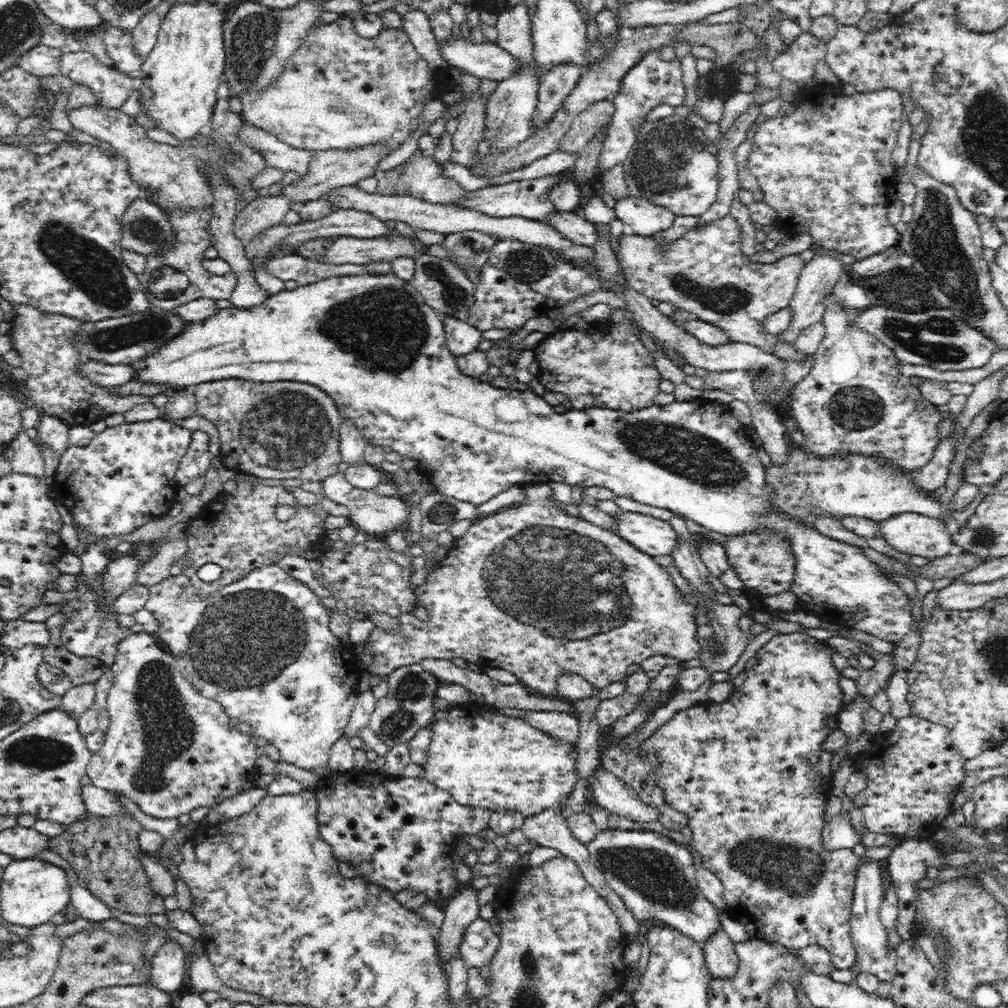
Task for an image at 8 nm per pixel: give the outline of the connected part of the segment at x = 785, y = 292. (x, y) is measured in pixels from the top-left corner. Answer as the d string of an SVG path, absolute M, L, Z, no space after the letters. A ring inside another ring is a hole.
M728 214L710 224L691 228L670 244L659 244L653 236L619 237L617 258L626 284L652 300L671 302L704 322L720 328L731 342L749 343L766 352L774 352L783 360L804 360L794 344L781 342L779 334L765 333L763 323L768 315L786 308L792 300L800 272L805 266L799 253L770 264L754 263L740 249L740 225Z

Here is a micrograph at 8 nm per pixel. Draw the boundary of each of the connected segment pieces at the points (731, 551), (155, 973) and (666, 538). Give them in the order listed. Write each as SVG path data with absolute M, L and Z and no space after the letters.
M750 532L748 536L726 536L724 549L728 556L728 565L743 582L742 593L751 601L752 609L767 609L763 601L767 597L791 591L795 578L796 560L791 551L790 540L778 532Z
M174 939L166 940L151 960L151 984L172 993L185 980L186 953Z
M622 511L615 517L617 534L650 557L671 555L678 544L678 534L670 521L638 512Z

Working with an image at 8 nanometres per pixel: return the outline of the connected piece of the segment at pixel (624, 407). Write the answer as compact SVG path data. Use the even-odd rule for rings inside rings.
M612 308L611 315L601 325L593 326L593 334L584 339L580 329L558 328L535 346L535 359L539 370L536 377L548 392L559 392L567 396L574 409L611 408L615 411L634 412L654 405L659 392L661 374L656 368L654 357L644 347L636 327L633 312L624 308Z

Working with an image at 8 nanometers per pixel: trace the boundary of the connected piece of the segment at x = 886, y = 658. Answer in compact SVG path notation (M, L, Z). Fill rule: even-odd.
M882 653L875 662L872 669L860 671L860 676L855 681L859 694L870 700L880 689L889 688L889 679L896 670L891 654Z

